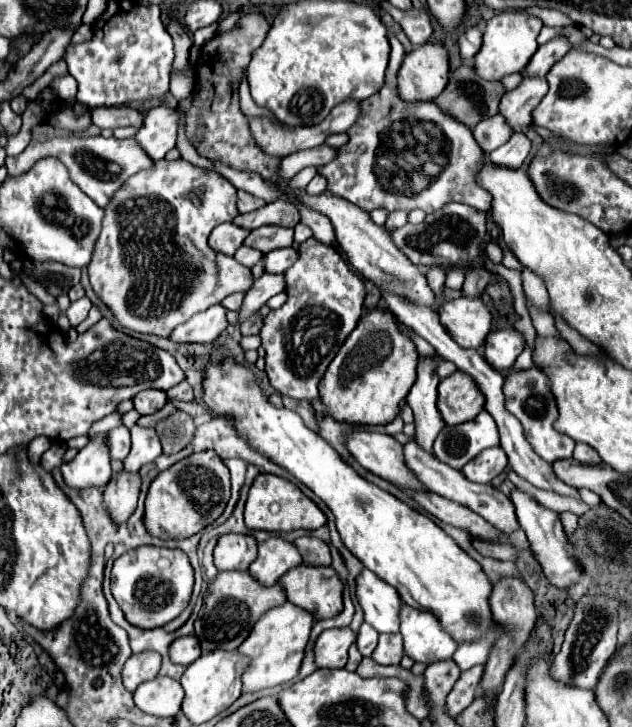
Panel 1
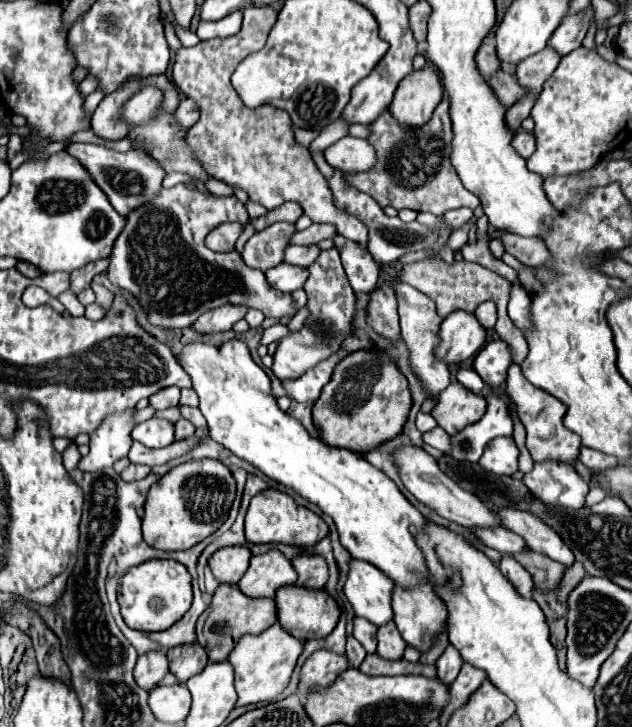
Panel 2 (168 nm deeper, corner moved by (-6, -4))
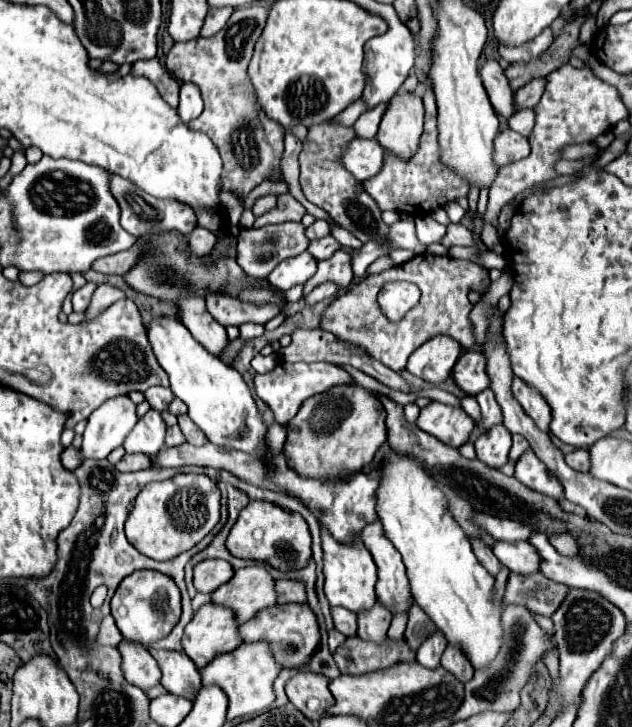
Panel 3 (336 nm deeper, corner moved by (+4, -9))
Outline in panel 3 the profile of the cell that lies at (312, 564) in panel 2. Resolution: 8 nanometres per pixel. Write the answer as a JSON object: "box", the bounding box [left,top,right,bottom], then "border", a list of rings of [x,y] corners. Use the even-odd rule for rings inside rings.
{"box":[276,579,306,603],"border":[[[278,579],[276,593],[278,593],[278,603],[304,603],[306,601],[306,587],[298,579]]]}

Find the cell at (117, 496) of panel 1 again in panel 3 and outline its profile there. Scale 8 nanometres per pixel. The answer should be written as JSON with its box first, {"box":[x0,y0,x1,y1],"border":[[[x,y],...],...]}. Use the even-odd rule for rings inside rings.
{"box":[116,455,150,473],"border":[[[124,455],[120,459],[120,463],[116,463],[116,469],[122,471],[122,473],[132,473],[132,471],[138,471],[138,469],[146,469],[150,467],[150,459],[146,459],[144,455]]]}

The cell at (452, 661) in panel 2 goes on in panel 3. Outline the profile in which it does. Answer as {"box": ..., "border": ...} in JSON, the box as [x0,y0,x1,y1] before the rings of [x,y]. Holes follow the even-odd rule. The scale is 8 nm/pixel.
{"box":[418,633,446,669],"border":[[[434,633],[432,637],[428,637],[422,647],[418,649],[418,663],[428,667],[428,669],[436,669],[440,667],[440,659],[442,659],[442,653],[446,649],[446,641],[442,639],[442,633]]]}

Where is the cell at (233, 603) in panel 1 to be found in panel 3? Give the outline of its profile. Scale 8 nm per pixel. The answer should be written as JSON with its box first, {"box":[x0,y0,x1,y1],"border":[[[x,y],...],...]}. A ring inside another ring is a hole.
{"box":[182,603,242,669],"border":[[[216,603],[202,605],[196,611],[196,615],[192,617],[192,621],[186,625],[186,631],[184,631],[184,637],[182,637],[184,653],[194,661],[194,665],[198,669],[204,669],[216,655],[234,651],[238,645],[242,645],[242,637],[238,633],[236,613],[230,607],[216,605]]]}

